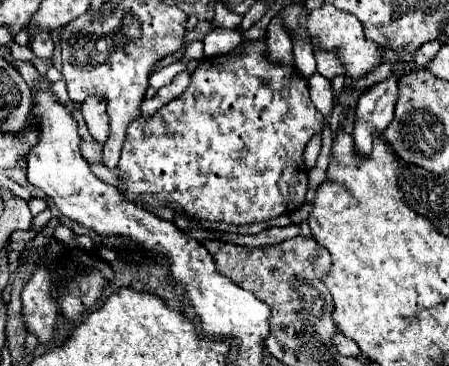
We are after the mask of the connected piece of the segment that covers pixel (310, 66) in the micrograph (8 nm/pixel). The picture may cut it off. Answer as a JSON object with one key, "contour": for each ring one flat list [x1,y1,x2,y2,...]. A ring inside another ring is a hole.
{"contour":[[294,41,294,59,296,59,296,69,308,79,312,73,316,73,316,59,310,43]]}

